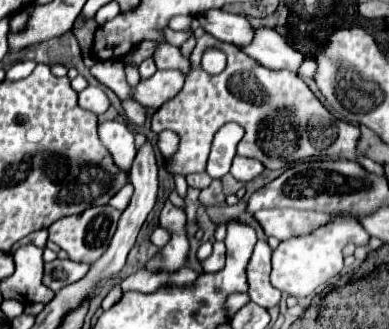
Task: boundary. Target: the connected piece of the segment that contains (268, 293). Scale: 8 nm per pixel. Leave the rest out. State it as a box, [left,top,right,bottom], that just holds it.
[247,240,281,308]

